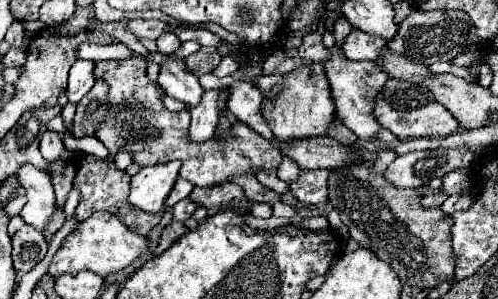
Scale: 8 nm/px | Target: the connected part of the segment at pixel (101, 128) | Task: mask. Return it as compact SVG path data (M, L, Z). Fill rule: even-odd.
M130 55L120 61L96 61L94 77L108 85L108 111L94 131L94 137L106 145L106 149L116 155L118 151L130 153L132 161L140 167L166 163L178 159L182 163L180 177L194 183L196 187L214 187L226 183L232 175L244 175L252 167L278 169L282 155L278 147L252 131L244 123L234 123L234 127L222 135L212 137L206 143L192 143L188 139L190 113L188 111L168 111L162 103L162 89L148 77L146 61L142 55Z

